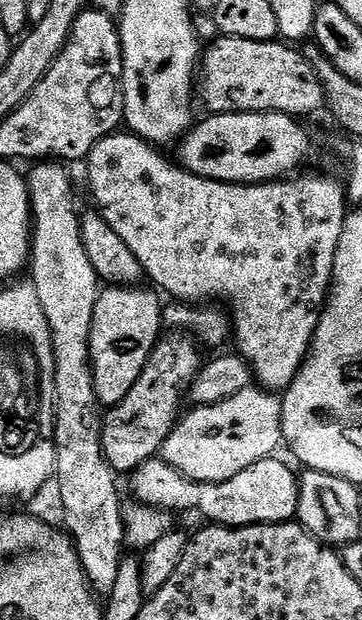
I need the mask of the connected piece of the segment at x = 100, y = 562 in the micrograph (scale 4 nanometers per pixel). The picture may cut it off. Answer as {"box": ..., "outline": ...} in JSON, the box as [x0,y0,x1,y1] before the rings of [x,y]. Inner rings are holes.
{"box":[28,162,126,594],"outline":[[[38,162],[33,165],[34,168],[28,172],[28,187],[30,190],[30,210],[32,213],[32,243],[30,245],[30,258],[28,261],[29,279],[34,285],[34,294],[36,304],[42,307],[42,316],[46,319],[45,327],[48,329],[48,344],[54,347],[54,396],[53,399],[58,405],[58,413],[56,414],[56,422],[54,423],[54,446],[52,449],[52,468],[56,473],[58,471],[58,496],[62,499],[62,516],[66,519],[64,525],[65,531],[74,542],[74,548],[78,552],[78,557],[82,563],[82,569],[86,575],[91,589],[98,594],[108,594],[114,586],[116,586],[116,574],[120,574],[120,566],[124,559],[122,548],[126,544],[126,521],[124,519],[124,511],[122,512],[122,500],[118,497],[118,484],[116,473],[113,468],[106,462],[106,455],[102,449],[102,426],[104,423],[104,408],[98,402],[98,394],[96,392],[96,382],[94,381],[94,367],[90,361],[90,335],[92,334],[92,314],[96,310],[96,302],[100,291],[100,281],[96,270],[92,270],[92,262],[88,258],[88,250],[84,250],[84,238],[82,237],[82,221],[80,219],[80,208],[74,205],[74,184],[70,181],[70,176],[62,168],[63,165],[58,162]]]}

